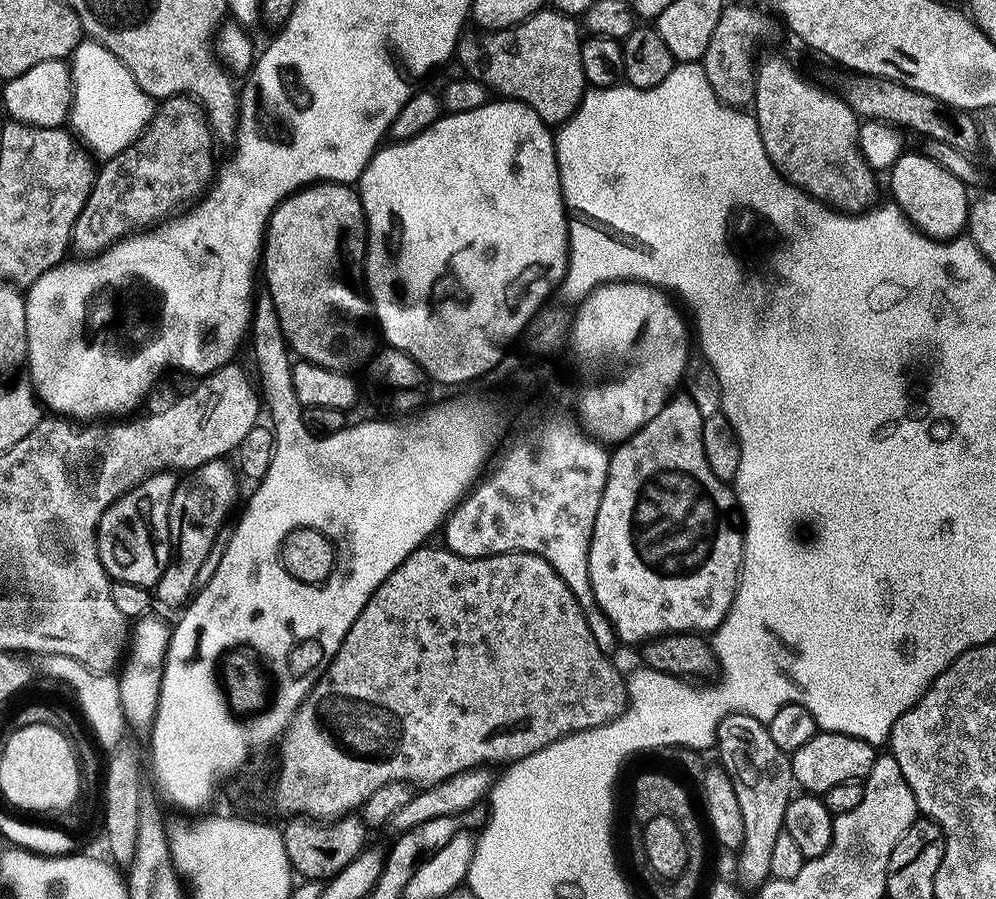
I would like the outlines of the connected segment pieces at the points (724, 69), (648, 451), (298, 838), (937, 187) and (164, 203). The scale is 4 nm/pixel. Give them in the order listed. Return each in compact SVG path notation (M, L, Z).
M727 3L717 28L713 31L713 37L706 46L706 54L700 61L715 96L724 104L741 110L751 105L756 89L756 58L753 58L751 53L756 42L770 30L770 22L764 16L766 14L761 9L758 10L742 4Z
M676 394L668 403L650 418L641 428L623 441L611 453L608 462L608 477L606 478L606 490L602 490L602 502L598 506L598 518L594 518L594 530L590 542L590 554L588 555L588 569L590 570L590 586L594 590L596 605L604 611L604 616L610 618L610 622L616 631L617 641L621 645L637 644L643 646L649 640L655 640L658 636L667 636L678 632L694 632L697 634L711 634L726 618L726 614L732 609L732 603L736 597L736 587L740 581L740 567L744 557L744 529L738 519L738 501L733 485L726 480L720 480L714 470L710 470L710 462L706 462L706 450L702 450L702 422L704 416L698 414L698 406L687 394Z
M356 814L341 816L338 820L327 822L321 822L311 818L292 818L287 823L288 825L283 825L282 828L286 854L289 856L293 873L305 880L326 882L339 874L350 862L354 862L356 856L359 856L361 852L365 851L366 843L364 844L364 839L370 836L369 829L364 827L361 817Z
M905 151L887 173L891 199L906 214L919 232L935 240L954 240L968 227L970 215L969 189L954 174L932 161L923 151Z
M171 96L168 100L159 101L153 111L152 121L144 127L143 134L126 150L105 159L99 165L90 198L86 198L86 206L82 214L78 214L78 222L74 222L71 251L84 258L94 257L133 232L142 232L159 225L197 203L207 193L218 168L212 144L212 128L199 102L191 96Z

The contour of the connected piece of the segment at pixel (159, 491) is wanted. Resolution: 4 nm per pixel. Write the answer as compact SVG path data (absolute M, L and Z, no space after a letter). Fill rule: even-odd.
M161 470L154 476L147 476L141 484L130 489L125 496L119 496L100 519L100 526L96 531L98 558L113 581L134 582L134 586L155 589L158 578L162 578L172 557L172 539L168 519L170 518L170 498L174 498L177 483L177 473L172 470Z

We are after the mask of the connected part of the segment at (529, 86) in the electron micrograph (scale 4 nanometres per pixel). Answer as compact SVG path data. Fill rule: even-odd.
M541 10L533 16L527 16L521 24L506 29L492 31L465 31L456 46L455 59L465 66L467 75L487 86L489 93L500 98L517 100L530 106L549 126L559 126L580 109L580 103L586 91L586 81L582 70L581 29L576 29L577 21L555 10Z

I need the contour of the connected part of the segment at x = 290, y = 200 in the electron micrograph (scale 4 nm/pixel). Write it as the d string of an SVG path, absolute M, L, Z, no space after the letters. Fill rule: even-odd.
M331 182L310 184L287 196L272 212L264 237L262 280L268 283L266 294L274 302L284 341L299 359L349 374L355 373L355 368L363 369L372 359L374 347L368 337L370 296L364 281L367 255L368 223L355 187Z

